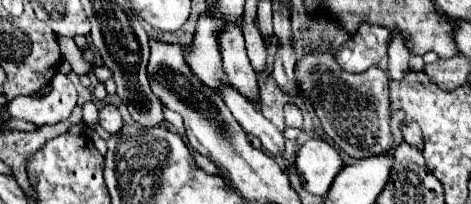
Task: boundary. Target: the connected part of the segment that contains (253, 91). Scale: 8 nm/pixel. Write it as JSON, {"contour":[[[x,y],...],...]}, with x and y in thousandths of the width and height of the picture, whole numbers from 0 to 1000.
{"contour":[[[484,127],[463,196],[467,196],[471,284],[476,284],[476,343],[488,402],[497,412],[497,431],[505,431],[505,451],[514,451],[527,480],[548,480],[548,392],[522,275],[518,176],[510,137]]]}

